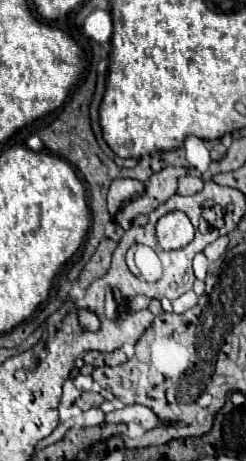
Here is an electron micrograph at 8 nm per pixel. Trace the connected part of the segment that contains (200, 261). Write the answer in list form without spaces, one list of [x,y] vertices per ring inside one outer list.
[[[198,253],[198,255],[194,257],[194,275],[196,275],[196,279],[204,281],[206,271],[208,271],[208,259],[206,259],[204,253]]]

